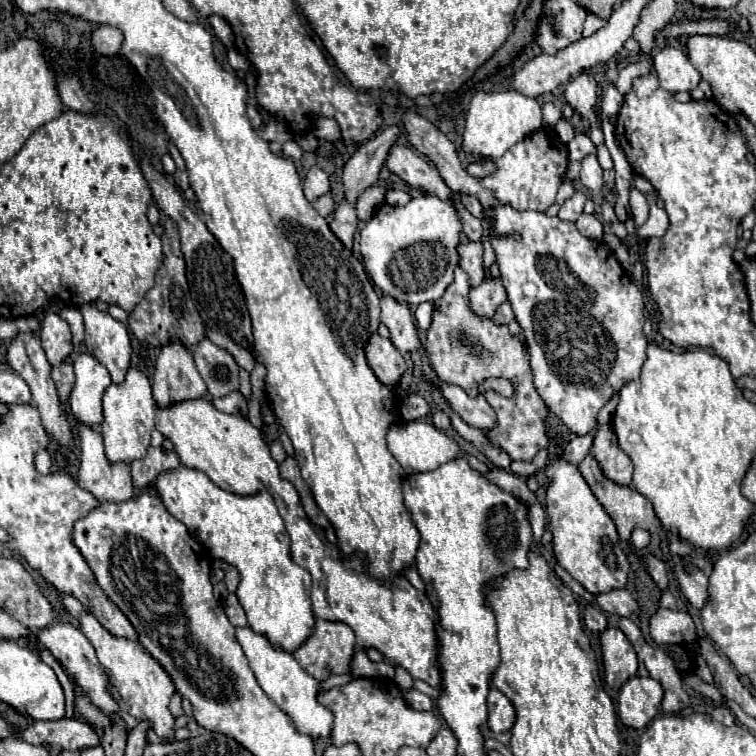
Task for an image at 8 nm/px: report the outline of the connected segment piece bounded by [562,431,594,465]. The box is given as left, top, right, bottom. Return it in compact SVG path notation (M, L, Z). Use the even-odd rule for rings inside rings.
M594 431L586 433L586 435L580 435L578 439L572 439L572 441L562 449L562 457L564 457L568 463L578 465L578 463L590 453L592 441L594 441Z

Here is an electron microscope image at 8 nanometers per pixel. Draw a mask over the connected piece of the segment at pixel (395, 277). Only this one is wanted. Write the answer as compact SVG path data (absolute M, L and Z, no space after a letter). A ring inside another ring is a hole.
M422 195L414 197L404 207L382 205L370 219L370 223L366 223L364 229L360 231L360 253L368 269L368 275L372 277L376 287L380 287L386 295L394 297L400 303L420 305L424 301L440 299L446 287L454 281L454 269L460 263L458 255L460 233L462 233L462 223L458 219L454 199L442 201L436 195Z

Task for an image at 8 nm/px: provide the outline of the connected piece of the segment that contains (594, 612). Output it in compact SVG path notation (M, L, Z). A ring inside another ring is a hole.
M588 605L584 611L584 625L592 631L592 633L602 633L608 623L606 623L606 615L602 609L598 609L596 605Z

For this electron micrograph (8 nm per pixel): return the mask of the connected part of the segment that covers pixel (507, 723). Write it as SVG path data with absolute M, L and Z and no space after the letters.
M492 687L488 695L488 727L494 733L510 731L514 725L514 719L516 719L516 713L510 699Z

